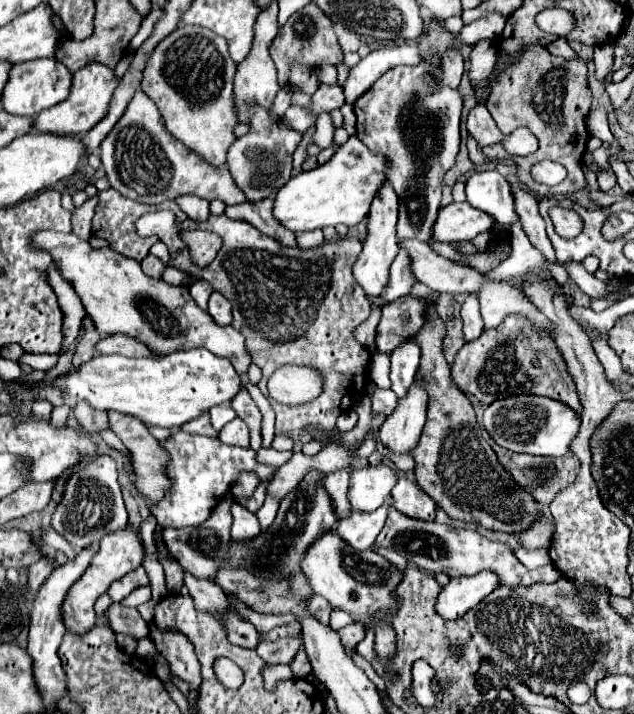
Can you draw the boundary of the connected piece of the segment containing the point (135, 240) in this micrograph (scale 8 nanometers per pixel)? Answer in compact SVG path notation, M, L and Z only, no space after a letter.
M107 189L107 191L101 191L99 193L99 205L95 209L95 217L93 217L93 227L91 227L91 233L95 237L101 237L101 239L107 239L109 241L109 247L125 257L131 257L135 261L143 261L147 255L149 255L149 247L159 239L157 235L153 237L141 237L137 235L135 231L135 221L147 213L147 211L157 211L157 209L171 209L175 211L177 215L177 223L185 221L187 215L181 211L181 207L175 203L175 201L167 201L167 203L161 203L161 205L141 205L141 203L135 203L123 195L119 195L115 189Z

